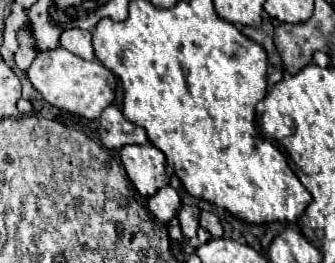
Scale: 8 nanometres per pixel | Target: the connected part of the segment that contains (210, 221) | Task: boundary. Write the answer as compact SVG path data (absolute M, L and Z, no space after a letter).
M201 211L201 227L205 227L213 237L223 237L223 227L219 219L209 211Z

